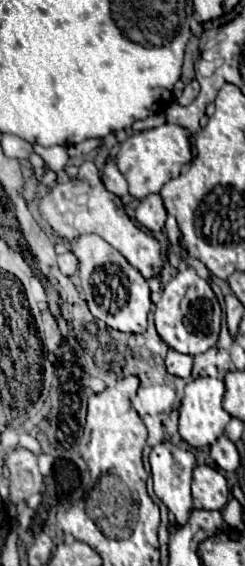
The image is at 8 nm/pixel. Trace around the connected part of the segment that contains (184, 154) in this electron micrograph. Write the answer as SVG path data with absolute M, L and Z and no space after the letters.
M164 124L152 130L136 132L126 138L118 152L118 170L124 174L130 186L130 194L142 200L148 194L160 192L160 188L170 180L176 178L186 164L192 160L192 146L188 130L178 124Z

